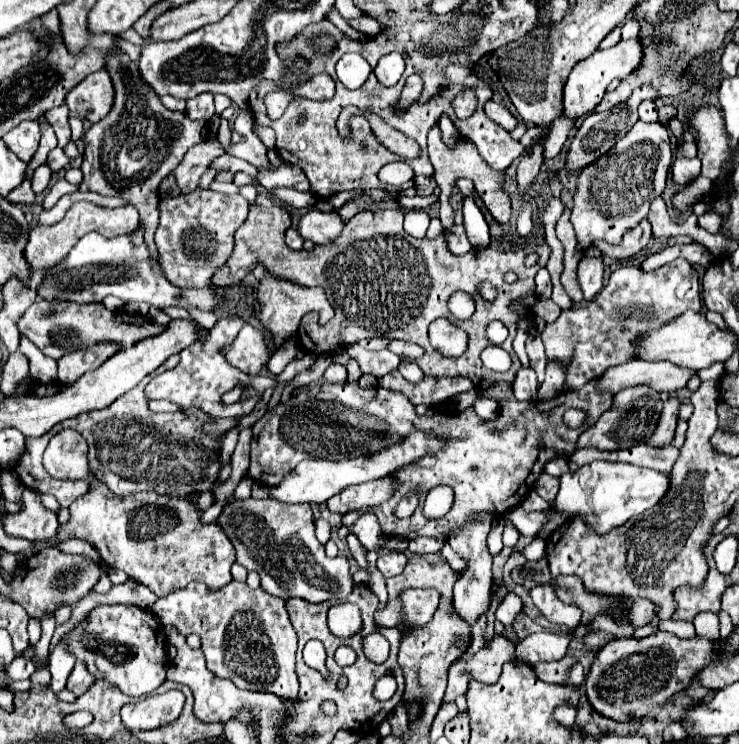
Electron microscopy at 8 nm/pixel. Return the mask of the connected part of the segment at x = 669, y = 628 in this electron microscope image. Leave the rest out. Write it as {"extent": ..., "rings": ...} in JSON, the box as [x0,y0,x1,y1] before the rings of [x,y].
{"extent":[658,620,694,638],"rings":[[[660,620],[658,622],[658,630],[670,632],[678,638],[694,638],[694,624],[692,622],[684,622],[684,620]]]}

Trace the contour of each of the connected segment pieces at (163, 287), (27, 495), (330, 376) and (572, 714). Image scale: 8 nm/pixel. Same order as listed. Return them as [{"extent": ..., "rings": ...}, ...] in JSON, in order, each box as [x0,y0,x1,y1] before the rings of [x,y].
[{"extent":[38,224,226,312],"rings":[[[142,224],[132,234],[122,234],[116,238],[104,238],[96,232],[82,236],[82,240],[72,248],[68,260],[46,276],[38,294],[48,302],[70,300],[86,304],[94,300],[102,302],[106,296],[116,296],[124,302],[148,302],[158,310],[164,310],[168,306],[178,306],[184,310],[188,310],[190,306],[198,306],[204,312],[214,312],[226,300],[214,290],[214,286],[178,288],[170,284],[144,242]]]},{"extent":[2,488,58,542],"rings":[[[30,488],[24,490],[24,510],[16,514],[6,514],[2,524],[6,534],[26,538],[30,542],[52,538],[54,530],[58,528],[56,514],[44,508],[40,502],[40,494],[32,492]]]},{"extent":[323,362,346,384],"rings":[[[332,362],[326,369],[323,378],[329,383],[344,384],[346,382],[346,368],[337,362]]]},{"extent":[554,704,576,728],"rings":[[[560,704],[554,712],[554,720],[564,728],[570,728],[574,724],[574,718],[576,718],[576,708],[572,704]]]}]

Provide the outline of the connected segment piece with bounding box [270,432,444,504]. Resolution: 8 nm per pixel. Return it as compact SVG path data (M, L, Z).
M414 432L402 444L386 448L384 452L376 452L372 456L360 456L356 460L338 460L338 462L336 460L304 460L278 486L270 488L270 498L284 504L324 504L328 498L344 490L346 486L386 478L396 468L402 468L404 464L410 464L412 460L418 460L424 454L438 452L442 442L444 442L442 438L428 436L426 432Z

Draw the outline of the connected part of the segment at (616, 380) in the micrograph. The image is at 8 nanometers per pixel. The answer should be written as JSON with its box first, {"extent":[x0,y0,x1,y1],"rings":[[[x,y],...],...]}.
{"extent":[598,360,694,392],"rings":[[[630,360],[618,366],[608,368],[600,380],[598,388],[602,392],[620,392],[628,386],[638,386],[638,384],[648,384],[656,392],[678,392],[682,390],[690,376],[694,372],[690,368],[676,368],[674,364],[668,362],[642,362],[642,360]]]}

